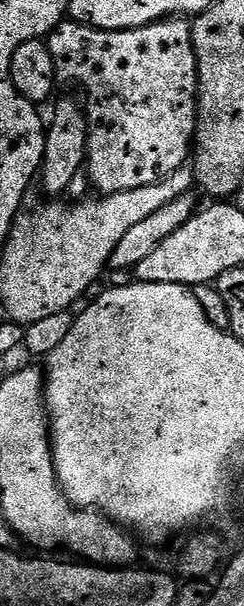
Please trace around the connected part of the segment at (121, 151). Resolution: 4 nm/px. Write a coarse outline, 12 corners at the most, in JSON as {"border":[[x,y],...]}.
{"border":[[190,20],[46,38],[87,96],[96,194],[188,164]]}

